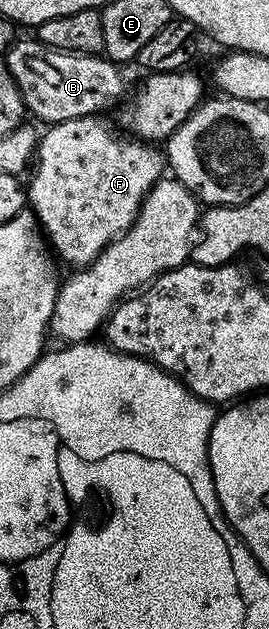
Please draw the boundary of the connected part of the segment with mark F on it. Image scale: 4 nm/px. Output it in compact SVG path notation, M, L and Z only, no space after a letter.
M94 115L49 125L46 133L40 134L33 178L27 181L28 208L37 214L37 224L51 249L53 244L52 252L73 265L69 267L88 267L114 239L126 233L153 184L167 169L156 144L122 135L105 119Z

